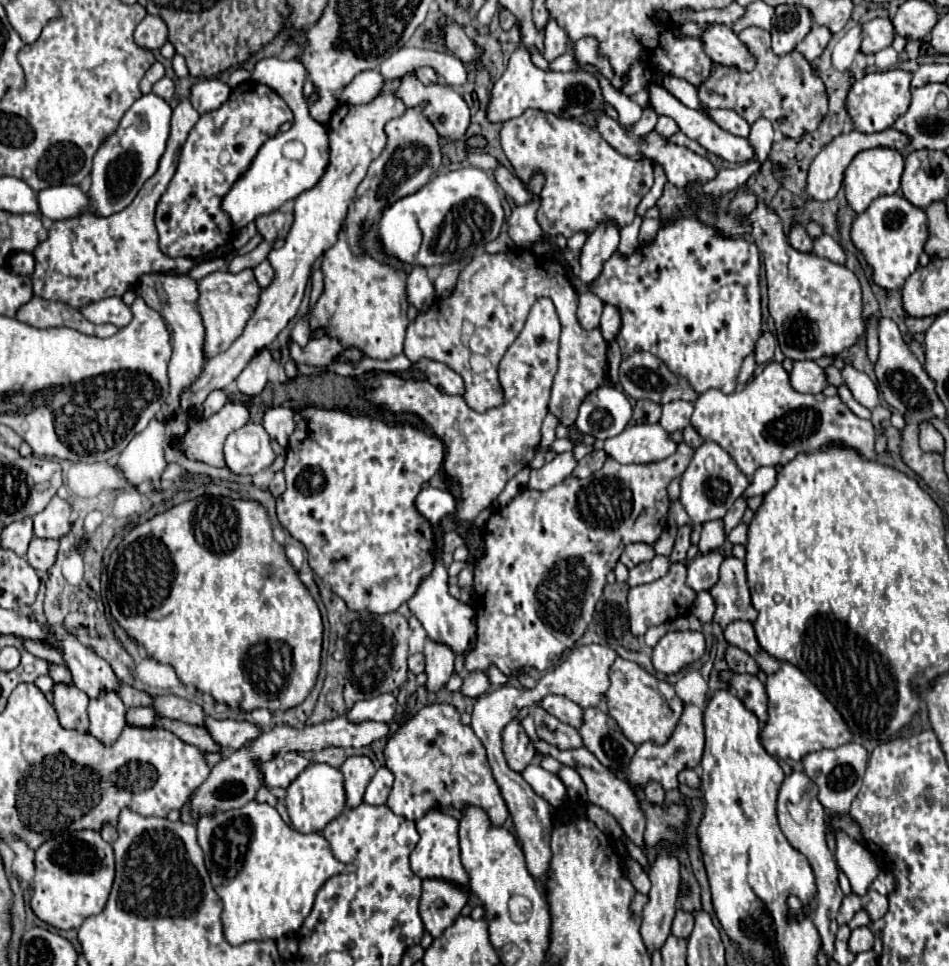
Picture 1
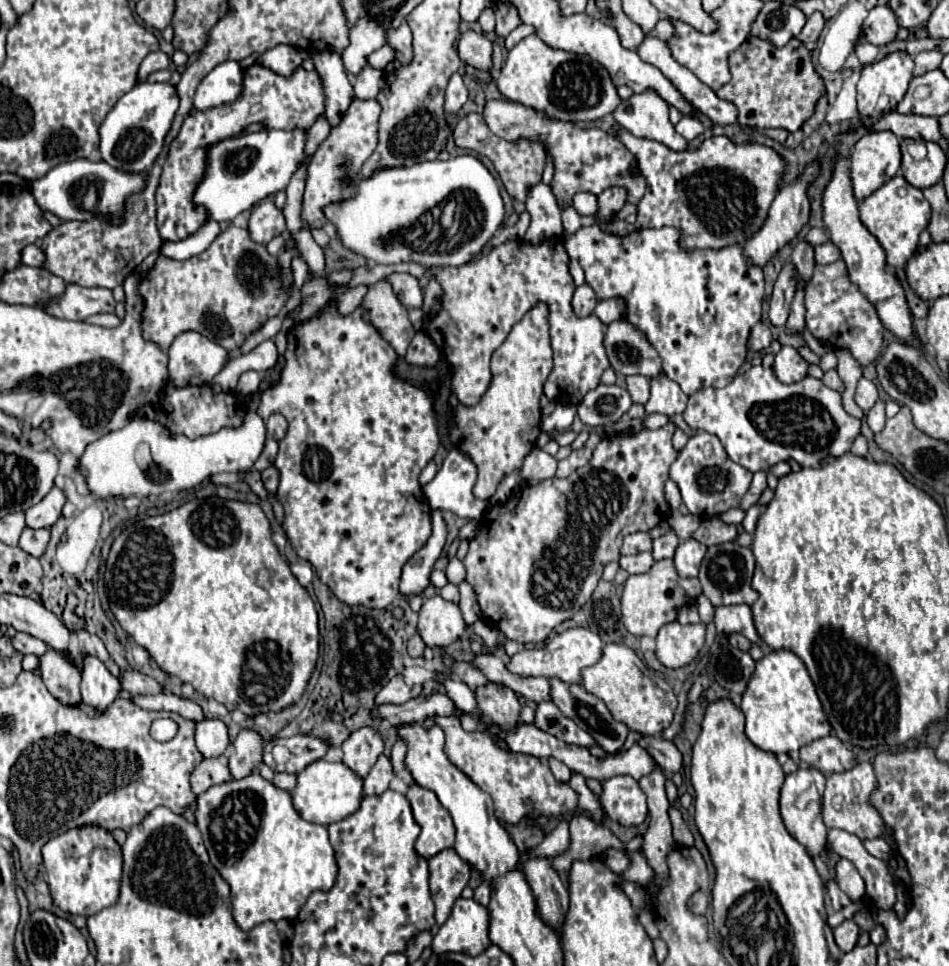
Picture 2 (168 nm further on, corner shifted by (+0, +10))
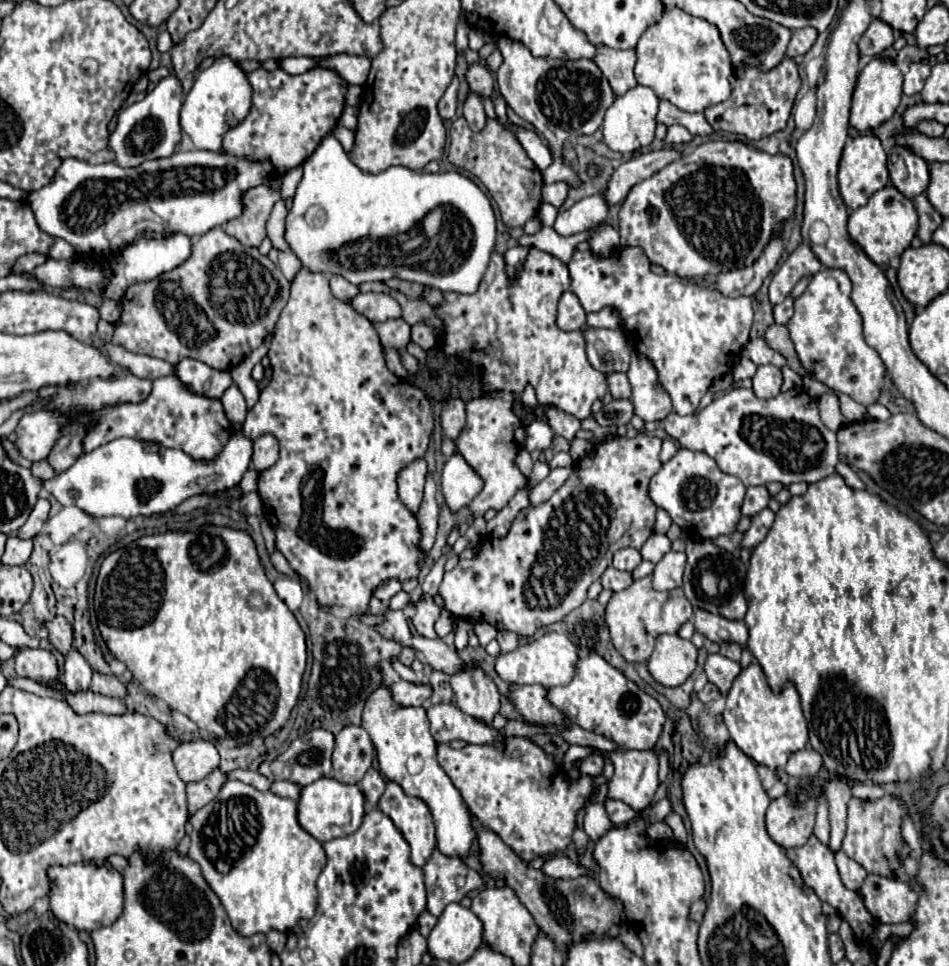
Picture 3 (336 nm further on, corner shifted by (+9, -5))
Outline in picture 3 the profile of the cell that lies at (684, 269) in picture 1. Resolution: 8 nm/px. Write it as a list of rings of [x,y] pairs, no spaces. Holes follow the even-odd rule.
[[[637,246],[621,248],[617,254],[607,256],[605,260],[597,260],[597,256],[593,256],[589,250],[575,250],[567,268],[571,276],[571,292],[579,298],[585,312],[597,312],[607,306],[619,310],[627,340],[639,354],[653,362],[659,384],[671,396],[673,410],[677,414],[693,414],[699,408],[705,392],[711,388],[713,380],[731,372],[741,348],[745,348],[749,342],[749,330],[753,324],[751,298],[727,298],[709,278],[703,282],[689,282],[675,274],[655,274],[651,270],[651,260]]]

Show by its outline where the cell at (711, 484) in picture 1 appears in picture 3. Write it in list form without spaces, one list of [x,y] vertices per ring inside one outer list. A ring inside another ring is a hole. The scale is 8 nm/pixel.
[[[681,448],[663,468],[651,478],[651,500],[669,512],[671,520],[687,534],[697,538],[717,538],[721,534],[735,532],[741,518],[741,504],[745,498],[745,486],[735,476],[723,474],[715,460],[705,452],[693,452]]]

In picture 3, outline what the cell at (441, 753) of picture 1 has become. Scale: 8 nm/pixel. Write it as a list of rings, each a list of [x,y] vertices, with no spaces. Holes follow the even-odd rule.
[[[507,738],[505,750],[487,744],[467,744],[461,750],[449,744],[437,744],[437,760],[481,826],[497,832],[525,862],[567,848],[575,828],[575,816],[593,792],[593,778],[581,776],[575,784],[569,784],[565,770],[555,766],[547,754],[527,738]]]

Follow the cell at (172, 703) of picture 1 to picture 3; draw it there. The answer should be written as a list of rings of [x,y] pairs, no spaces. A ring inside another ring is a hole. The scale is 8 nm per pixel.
[[[93,674],[93,682],[91,682],[91,690],[95,694],[103,694],[103,696],[111,696],[111,698],[125,698],[127,696],[127,686],[117,678],[117,676],[105,676],[105,674]]]

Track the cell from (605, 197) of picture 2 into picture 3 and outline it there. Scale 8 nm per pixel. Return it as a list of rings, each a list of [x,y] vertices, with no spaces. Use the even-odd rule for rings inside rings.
[[[661,150],[661,152],[645,152],[645,154],[633,156],[631,160],[623,162],[613,172],[613,176],[611,176],[611,180],[603,192],[605,204],[607,206],[621,204],[625,200],[625,196],[629,194],[629,190],[637,182],[643,182],[645,178],[659,172],[661,168],[665,168],[669,162],[673,162],[677,158],[679,158],[677,150]]]

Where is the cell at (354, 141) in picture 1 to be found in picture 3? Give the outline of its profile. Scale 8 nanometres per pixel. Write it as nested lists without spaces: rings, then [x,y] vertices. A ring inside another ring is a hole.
[[[337,126],[337,130],[335,130],[335,136],[337,136],[337,140],[341,142],[341,146],[345,148],[345,152],[351,152],[353,150],[353,136],[355,136],[355,132],[353,130],[347,130],[345,126]]]

